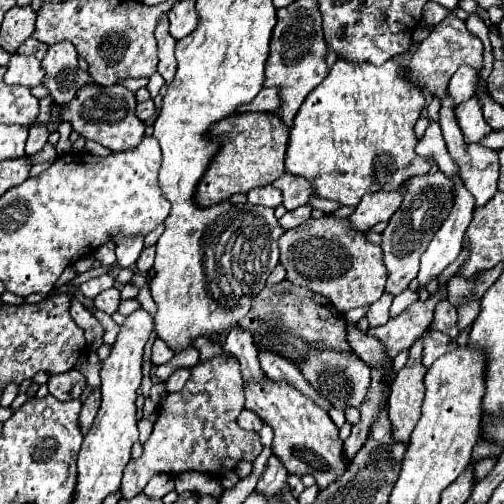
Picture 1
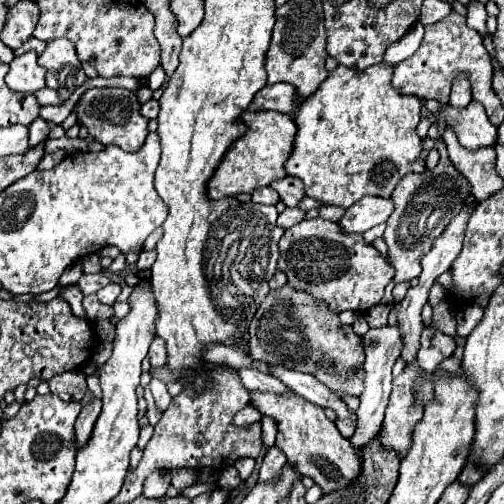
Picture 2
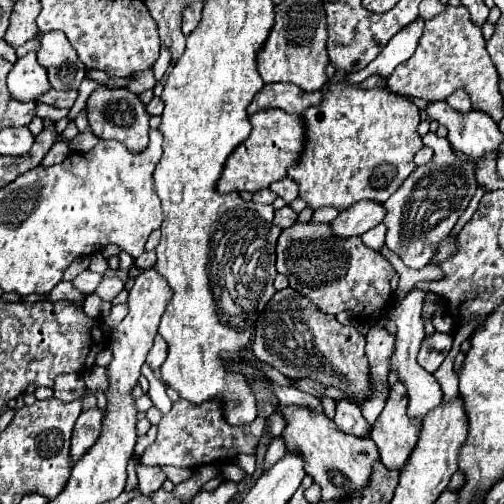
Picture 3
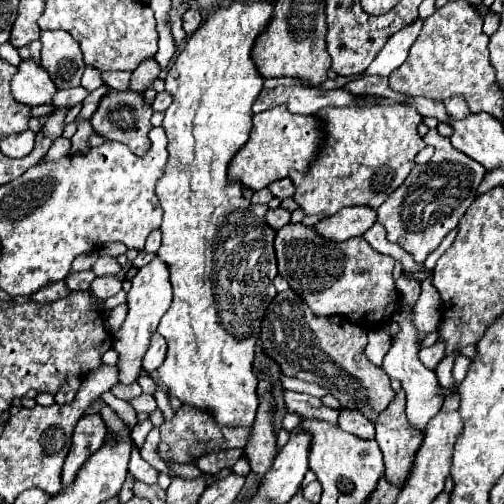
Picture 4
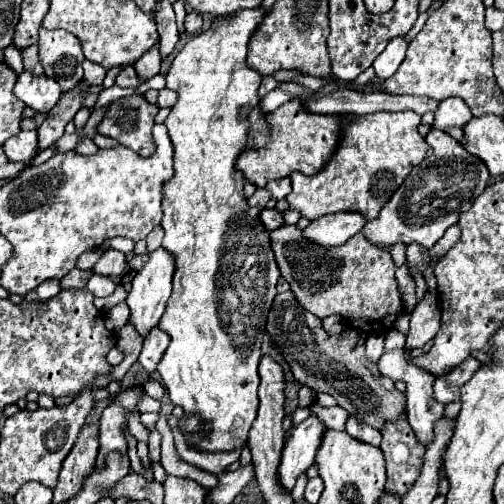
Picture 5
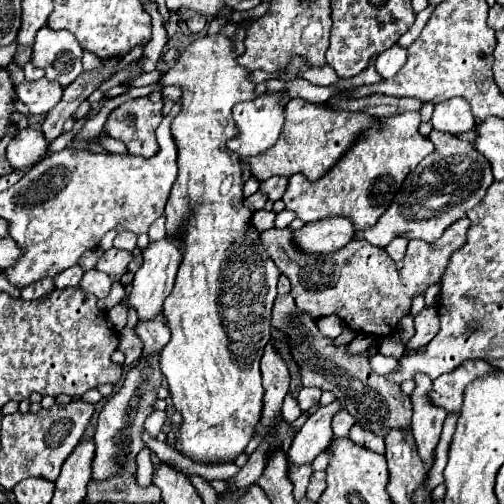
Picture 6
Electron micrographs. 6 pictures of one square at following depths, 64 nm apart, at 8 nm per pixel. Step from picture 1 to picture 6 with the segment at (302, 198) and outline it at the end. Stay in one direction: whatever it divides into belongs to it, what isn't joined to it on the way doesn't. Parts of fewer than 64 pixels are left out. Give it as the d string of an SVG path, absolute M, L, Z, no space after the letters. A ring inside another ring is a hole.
M274 176L274 178L264 180L264 182L260 184L260 190L262 190L272 202L276 202L276 200L282 198L282 194L284 194L284 190L286 190L286 184L288 184L288 178Z

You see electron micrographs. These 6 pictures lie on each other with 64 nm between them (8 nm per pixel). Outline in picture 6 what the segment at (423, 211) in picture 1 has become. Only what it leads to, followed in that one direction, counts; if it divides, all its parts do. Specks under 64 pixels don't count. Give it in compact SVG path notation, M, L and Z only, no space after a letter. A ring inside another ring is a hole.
M432 130L428 138L434 144L434 152L426 160L422 160L412 170L412 174L408 174L400 192L394 196L392 206L378 220L378 224L366 228L364 232L358 232L352 240L368 240L370 244L380 248L388 246L390 240L396 236L434 242L450 224L464 218L466 212L478 206L480 200L486 196L488 186L494 182L492 166L484 156L480 156L480 152L476 152L476 148L472 148L472 142L438 130ZM422 206L430 212L422 212Z

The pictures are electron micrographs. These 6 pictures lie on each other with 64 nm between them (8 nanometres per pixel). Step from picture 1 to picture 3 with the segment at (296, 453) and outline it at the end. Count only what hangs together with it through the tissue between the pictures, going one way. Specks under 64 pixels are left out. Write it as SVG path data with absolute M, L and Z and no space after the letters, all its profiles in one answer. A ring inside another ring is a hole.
M280 408L288 420L282 438L288 450L298 450L304 456L304 470L322 488L322 500L342 500L352 492L360 492L372 478L372 468L380 460L380 452L372 438L358 438L344 434L324 414L306 408Z

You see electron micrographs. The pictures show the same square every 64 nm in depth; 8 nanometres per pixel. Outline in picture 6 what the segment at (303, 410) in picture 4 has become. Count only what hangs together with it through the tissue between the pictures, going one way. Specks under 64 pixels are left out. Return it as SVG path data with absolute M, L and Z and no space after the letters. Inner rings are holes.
M346 410L338 412L336 418L334 418L334 424L332 424L332 428L334 428L334 436L338 436L338 438L348 436L348 432L350 432L350 428L352 428L354 424L356 424L356 420L352 420L352 416L350 416Z

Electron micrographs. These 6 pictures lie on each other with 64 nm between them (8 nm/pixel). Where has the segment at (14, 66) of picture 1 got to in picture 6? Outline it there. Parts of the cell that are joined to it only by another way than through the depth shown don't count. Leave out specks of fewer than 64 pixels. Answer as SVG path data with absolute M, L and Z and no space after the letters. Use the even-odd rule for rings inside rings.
M40 78L36 82L24 80L16 86L18 98L28 106L30 114L48 114L62 98L62 88L56 82Z

